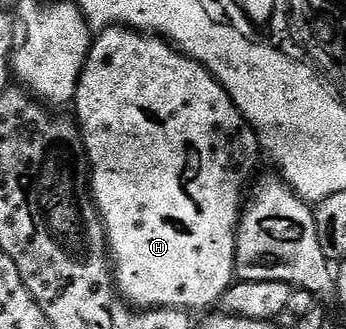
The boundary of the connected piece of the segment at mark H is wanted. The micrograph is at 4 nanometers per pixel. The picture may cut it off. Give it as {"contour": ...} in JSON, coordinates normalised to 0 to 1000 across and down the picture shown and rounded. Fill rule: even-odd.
{"contour":[[[327,76],[292,91],[266,122],[254,185],[220,274],[217,325],[214,362],[231,389],[234,416],[243,419],[243,450],[254,468],[260,578],[289,641],[289,669],[301,675],[301,702],[312,711],[312,757],[329,802],[329,845],[344,894],[393,939],[494,939],[564,951],[618,930],[633,909],[639,918],[685,845],[682,717],[699,632],[711,617],[705,565],[725,550],[728,529],[751,495],[751,471],[757,483],[751,419],[740,413],[737,392],[705,365],[705,347],[682,328],[659,274],[575,185],[535,167],[471,116],[355,76]]]}

